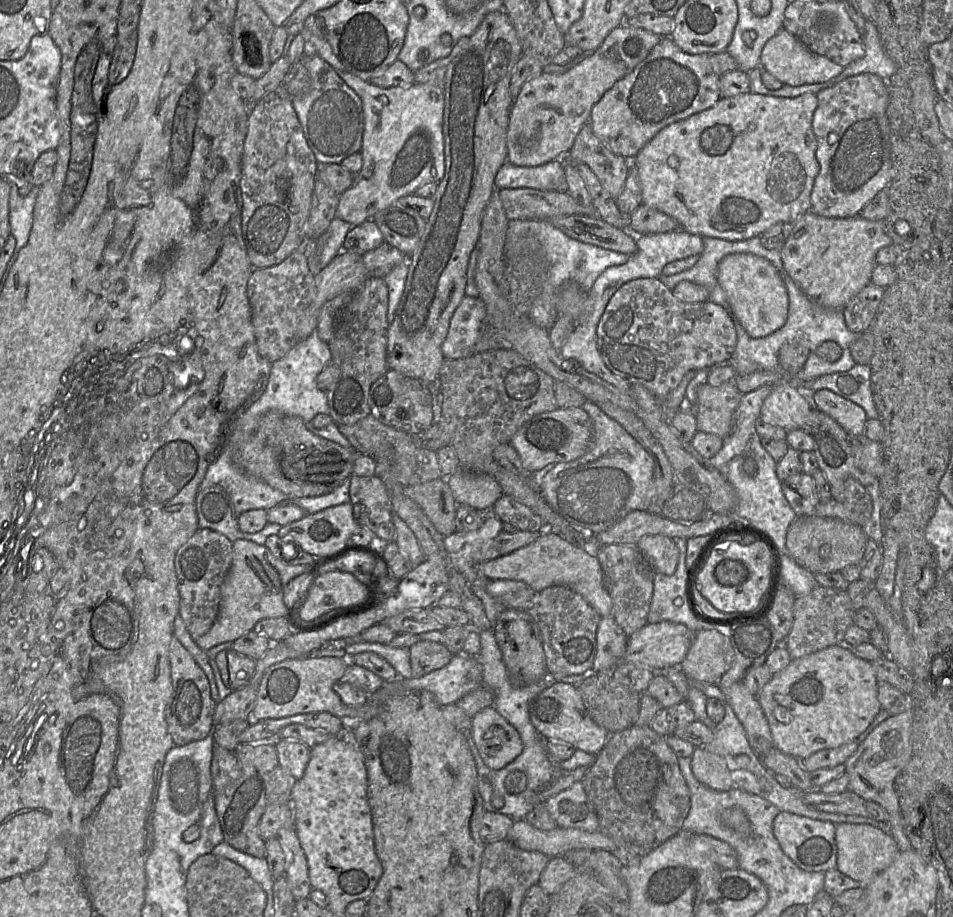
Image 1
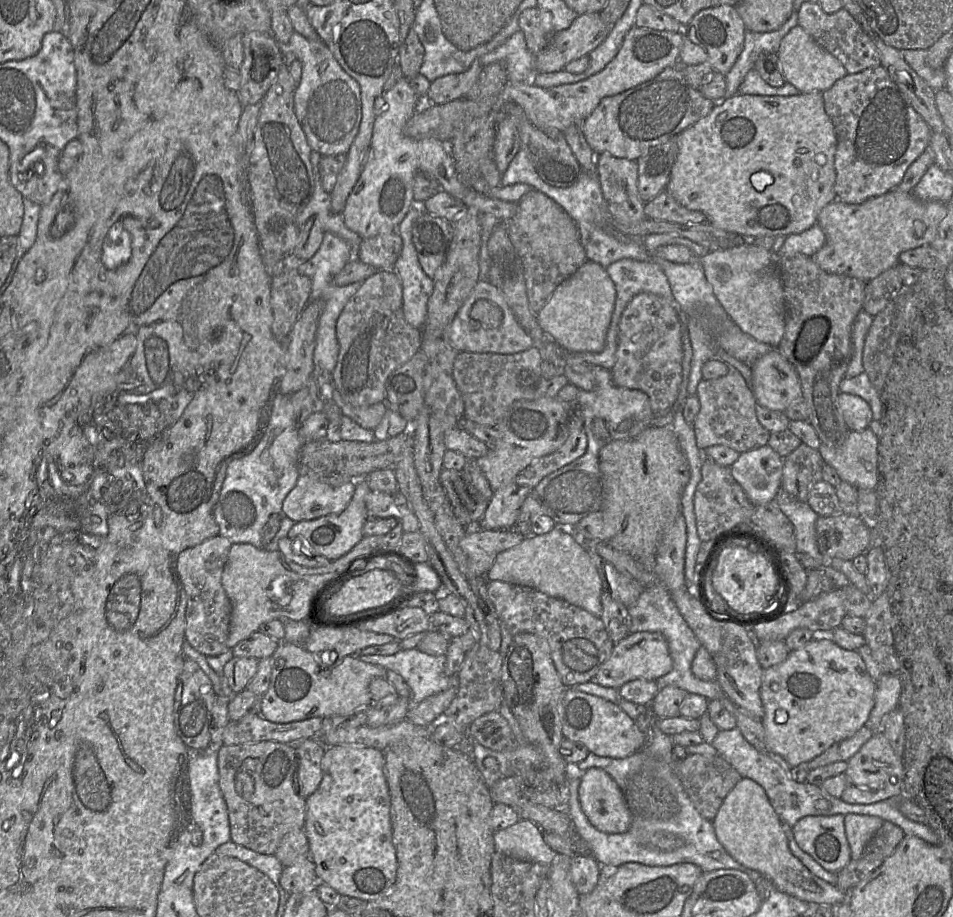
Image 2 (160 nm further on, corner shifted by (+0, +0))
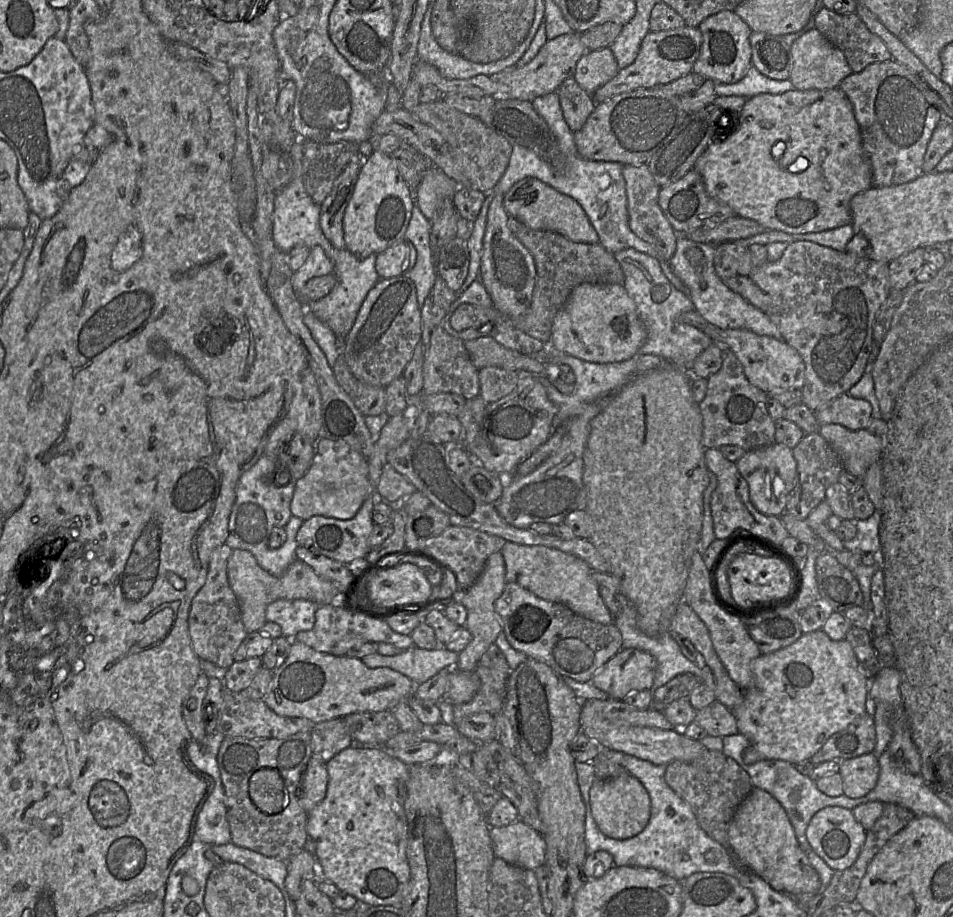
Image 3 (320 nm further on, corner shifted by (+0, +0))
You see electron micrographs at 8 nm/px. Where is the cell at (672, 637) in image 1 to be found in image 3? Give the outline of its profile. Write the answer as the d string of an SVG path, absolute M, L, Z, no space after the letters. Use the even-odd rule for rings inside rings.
M622 648L593 676L591 683L610 698L622 700L631 693L650 690L655 670L656 660L650 653Z

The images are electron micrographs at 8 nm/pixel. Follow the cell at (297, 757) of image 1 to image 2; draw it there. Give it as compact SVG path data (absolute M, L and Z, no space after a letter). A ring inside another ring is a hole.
M305 739L295 744L298 767L293 774L293 788L307 798L319 787L322 780L321 761L326 747L318 739Z

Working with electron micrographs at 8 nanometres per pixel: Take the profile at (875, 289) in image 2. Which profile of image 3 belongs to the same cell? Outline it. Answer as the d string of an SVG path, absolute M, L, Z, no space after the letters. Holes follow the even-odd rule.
M917 248L889 263L891 291L906 290L915 282L916 275L926 263L925 248Z

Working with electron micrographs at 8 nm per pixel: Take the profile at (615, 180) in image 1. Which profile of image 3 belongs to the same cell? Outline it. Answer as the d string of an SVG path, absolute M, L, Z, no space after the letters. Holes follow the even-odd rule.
M647 164L625 165L622 174L626 184L629 227L640 239L654 246L667 262L676 250L678 234L662 212L658 198L661 188L653 178Z

